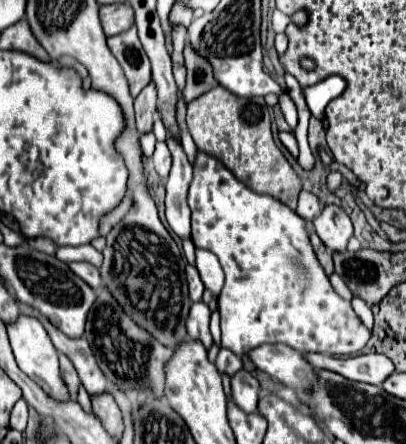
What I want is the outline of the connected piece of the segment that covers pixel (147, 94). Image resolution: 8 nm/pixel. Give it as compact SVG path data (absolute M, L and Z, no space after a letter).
M151 82L151 84L135 98L135 102L133 102L139 134L151 132L153 114L155 114L155 102L157 102L157 92L155 92L155 84Z

